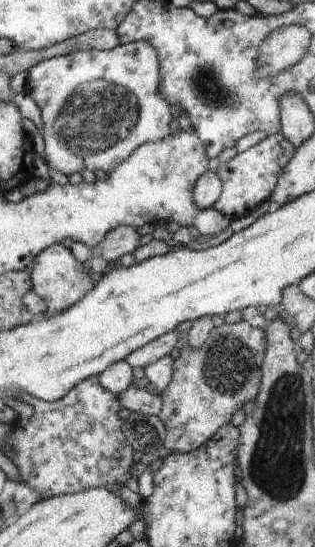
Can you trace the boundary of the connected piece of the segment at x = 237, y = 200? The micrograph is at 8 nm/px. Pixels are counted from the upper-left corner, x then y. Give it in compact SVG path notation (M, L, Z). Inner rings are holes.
M281 133L266 137L247 151L237 153L228 162L220 162L217 169L222 181L222 193L212 208L231 220L246 217L264 201L269 200L272 191L288 160L292 159L295 147Z

